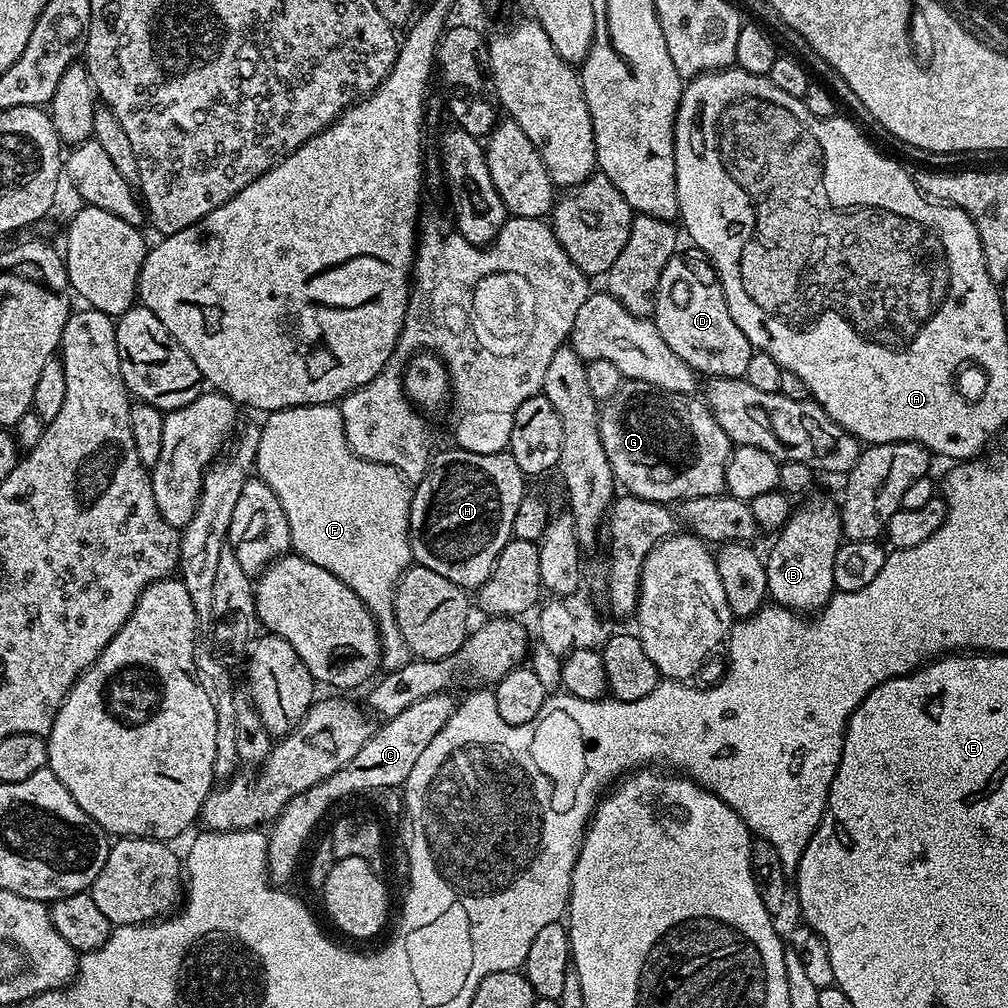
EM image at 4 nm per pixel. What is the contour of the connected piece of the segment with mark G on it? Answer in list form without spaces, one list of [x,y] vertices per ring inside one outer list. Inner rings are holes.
[[[628,380],[601,407],[600,438],[612,473],[625,493],[665,506],[725,491],[732,440],[718,426],[703,399],[667,392],[641,380]],[[676,456],[680,469],[676,472]]]

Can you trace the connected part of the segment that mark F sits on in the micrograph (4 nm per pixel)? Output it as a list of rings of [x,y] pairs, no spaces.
[[[336,404],[283,408],[267,413],[265,420],[268,421],[263,422],[260,429],[254,472],[278,494],[282,510],[286,510],[295,555],[314,562],[314,566],[322,566],[322,570],[330,570],[334,578],[346,582],[346,586],[368,605],[380,631],[380,668],[393,672],[406,666],[413,655],[410,646],[406,646],[406,638],[402,638],[402,630],[398,630],[394,598],[402,574],[413,563],[408,537],[413,493],[409,481],[394,466],[363,460],[350,450],[342,414]]]

